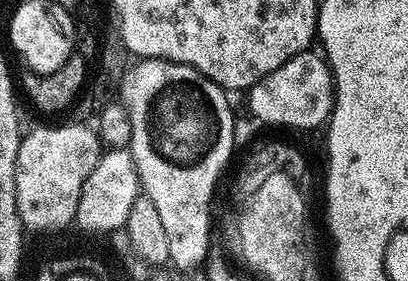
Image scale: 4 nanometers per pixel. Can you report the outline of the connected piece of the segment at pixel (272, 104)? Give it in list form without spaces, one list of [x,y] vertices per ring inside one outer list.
[[[315,49],[303,50],[298,56],[286,60],[282,68],[274,68],[270,76],[258,80],[252,89],[247,91],[248,106],[252,114],[260,122],[268,126],[285,126],[288,130],[312,130],[315,126],[323,127],[332,116],[332,104],[334,101],[334,87],[332,84],[332,70],[327,61]]]

